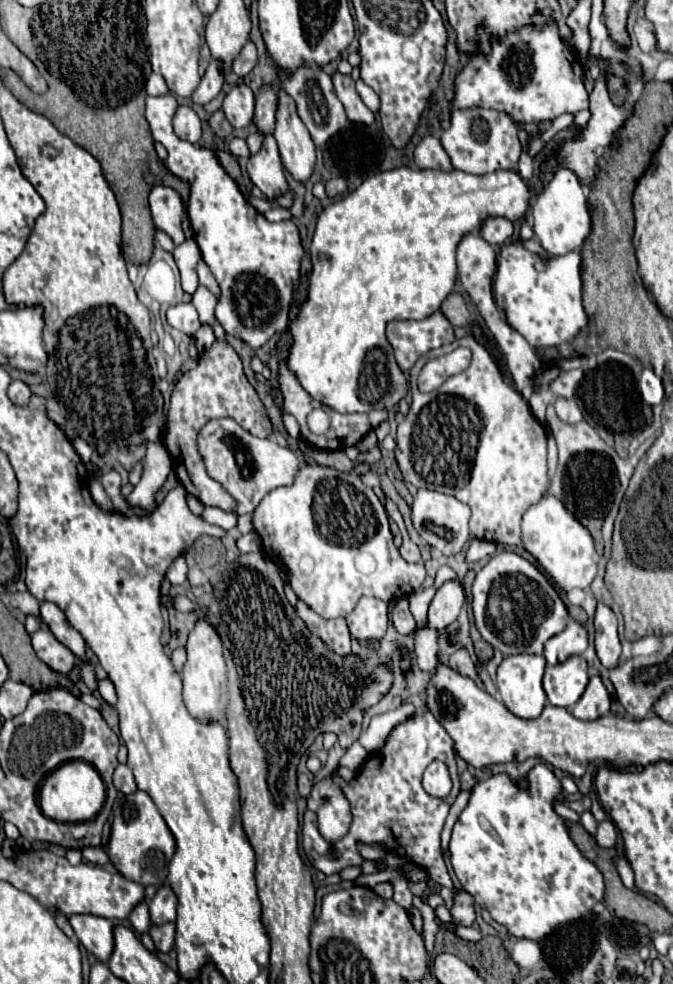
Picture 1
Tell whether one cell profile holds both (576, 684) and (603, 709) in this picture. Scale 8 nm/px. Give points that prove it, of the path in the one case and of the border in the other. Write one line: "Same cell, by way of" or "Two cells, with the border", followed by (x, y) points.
Two cells, with the border (570, 710), (581, 699), (581, 695), (587, 689), (591, 674)

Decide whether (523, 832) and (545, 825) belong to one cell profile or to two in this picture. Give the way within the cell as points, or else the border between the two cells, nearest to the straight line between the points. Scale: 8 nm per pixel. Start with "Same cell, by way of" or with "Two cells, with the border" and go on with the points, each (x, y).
Same cell, by way of (534, 826)

